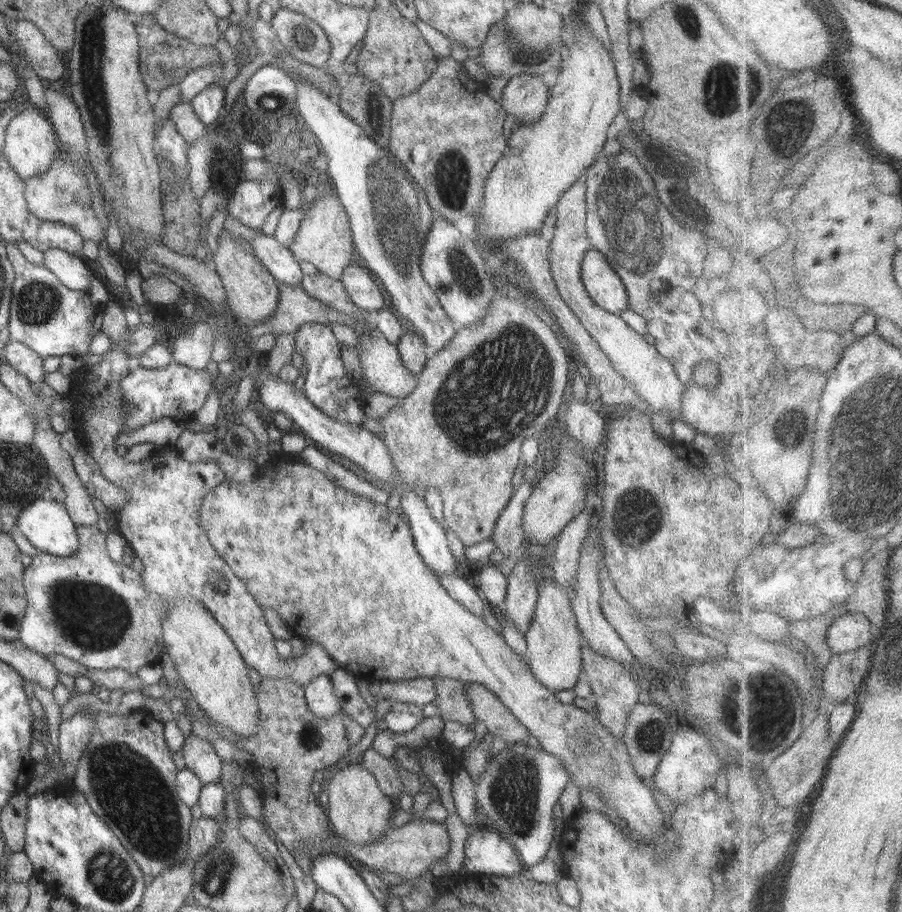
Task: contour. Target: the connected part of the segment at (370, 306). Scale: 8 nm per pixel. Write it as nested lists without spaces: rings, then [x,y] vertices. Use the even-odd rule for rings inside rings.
[[[352,264],[346,266],[341,278],[350,300],[358,308],[366,312],[382,310],[386,307],[386,296],[380,288],[380,284],[372,278],[372,272],[368,268]]]

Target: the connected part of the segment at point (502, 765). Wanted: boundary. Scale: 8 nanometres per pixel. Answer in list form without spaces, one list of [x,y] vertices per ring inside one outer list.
[[[530,741],[506,744],[476,777],[478,803],[491,819],[493,828],[516,848],[525,866],[542,862],[552,847],[556,830],[554,806],[570,780],[570,773],[560,758],[533,749]]]

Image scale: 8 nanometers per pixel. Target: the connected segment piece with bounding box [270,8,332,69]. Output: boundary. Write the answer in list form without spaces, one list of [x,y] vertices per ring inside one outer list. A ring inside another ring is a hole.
[[[280,8],[270,18],[277,28],[279,44],[296,60],[318,69],[324,69],[331,55],[331,42],[323,29],[302,14]]]

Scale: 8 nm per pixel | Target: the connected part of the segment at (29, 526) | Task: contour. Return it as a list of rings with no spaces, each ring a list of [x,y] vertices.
[[[34,500],[18,514],[16,526],[38,551],[54,556],[72,556],[82,543],[66,508],[54,500]]]

